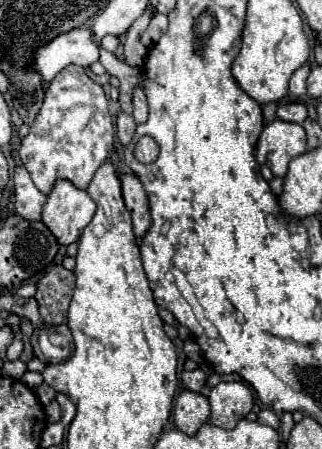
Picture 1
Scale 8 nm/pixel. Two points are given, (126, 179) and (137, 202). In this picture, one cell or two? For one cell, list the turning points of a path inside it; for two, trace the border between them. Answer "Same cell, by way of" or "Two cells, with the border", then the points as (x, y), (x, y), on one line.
Same cell, by way of (138, 201)

